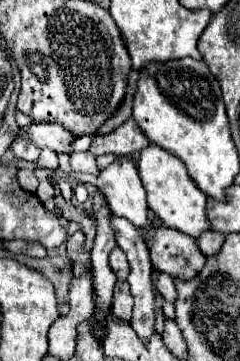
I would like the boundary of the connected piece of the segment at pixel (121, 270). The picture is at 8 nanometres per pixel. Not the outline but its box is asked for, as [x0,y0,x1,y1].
[109,246,131,280]

